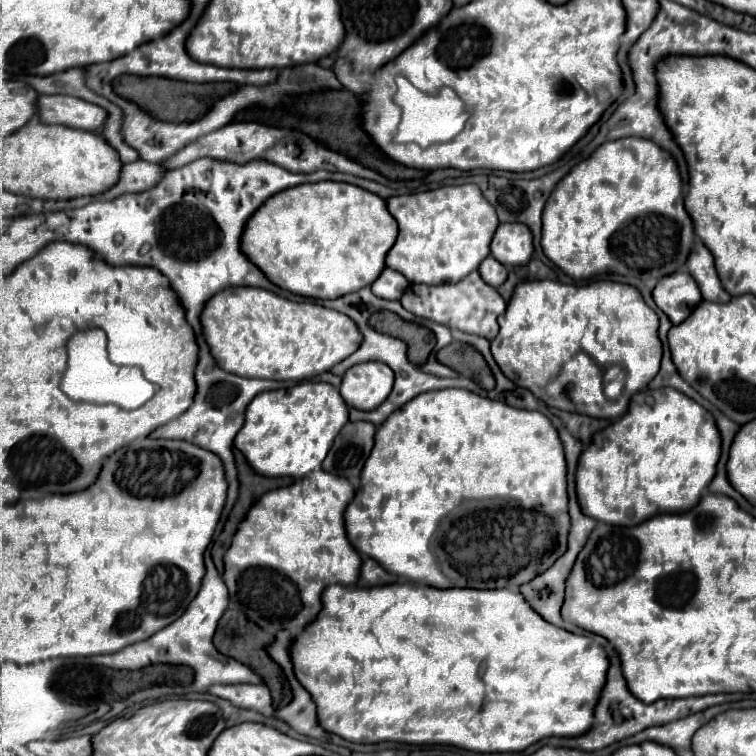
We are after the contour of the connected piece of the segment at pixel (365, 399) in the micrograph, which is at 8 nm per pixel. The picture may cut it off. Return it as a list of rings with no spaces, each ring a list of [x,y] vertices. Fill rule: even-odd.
[[[360,363],[350,367],[340,385],[340,395],[348,407],[372,411],[382,405],[394,385],[394,371],[386,363]]]

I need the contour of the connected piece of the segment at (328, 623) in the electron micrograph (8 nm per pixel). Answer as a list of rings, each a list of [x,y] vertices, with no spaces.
[[[392,583],[376,587],[358,587],[358,585],[328,585],[322,593],[322,613],[318,621],[308,625],[306,631],[294,637],[290,645],[290,659],[294,675],[300,685],[312,695],[316,703],[316,713],[320,725],[342,739],[354,743],[376,743],[376,741],[404,741],[404,743],[450,743],[470,751],[490,751],[490,753],[510,753],[524,751],[542,737],[576,737],[586,733],[594,723],[594,705],[606,683],[608,659],[600,645],[584,635],[568,633],[560,627],[542,621],[534,609],[524,601],[518,591],[510,589],[436,589],[418,583]]]

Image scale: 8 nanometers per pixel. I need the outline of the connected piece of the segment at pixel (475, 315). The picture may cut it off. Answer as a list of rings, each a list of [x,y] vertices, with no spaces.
[[[478,271],[468,273],[462,281],[450,283],[450,285],[410,285],[406,289],[406,293],[402,295],[400,303],[406,311],[410,311],[414,315],[432,319],[440,325],[456,327],[466,333],[486,337],[490,341],[498,335],[496,319],[506,309],[506,301],[500,297],[500,293],[494,287],[490,287],[482,281]]]

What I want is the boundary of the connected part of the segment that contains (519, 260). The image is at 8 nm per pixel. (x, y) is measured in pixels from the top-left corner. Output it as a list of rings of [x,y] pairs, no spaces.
[[[500,223],[492,243],[490,255],[498,259],[502,265],[526,265],[534,253],[532,233],[522,223]]]

